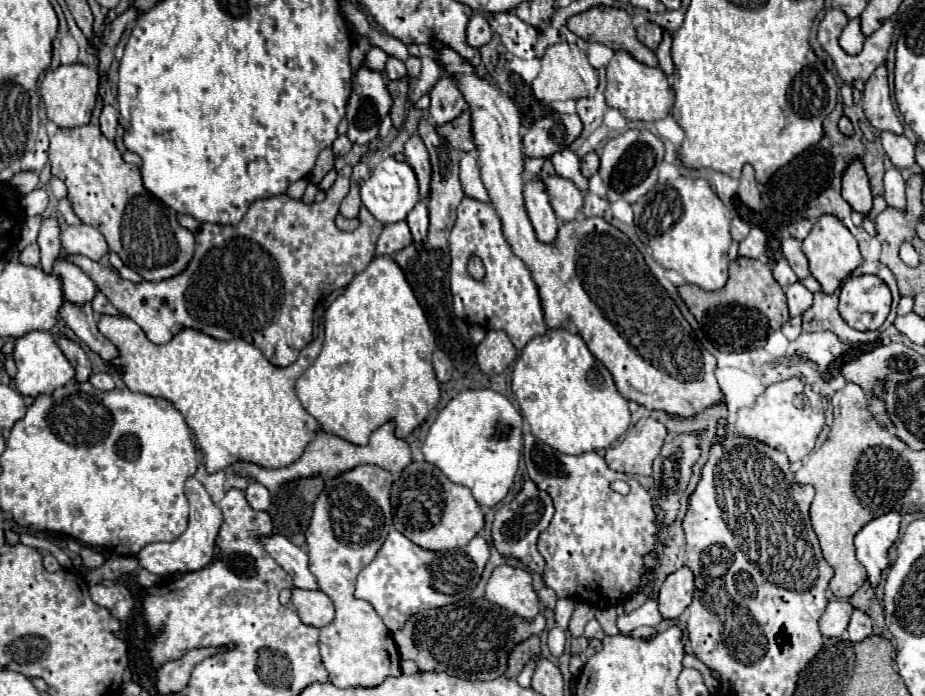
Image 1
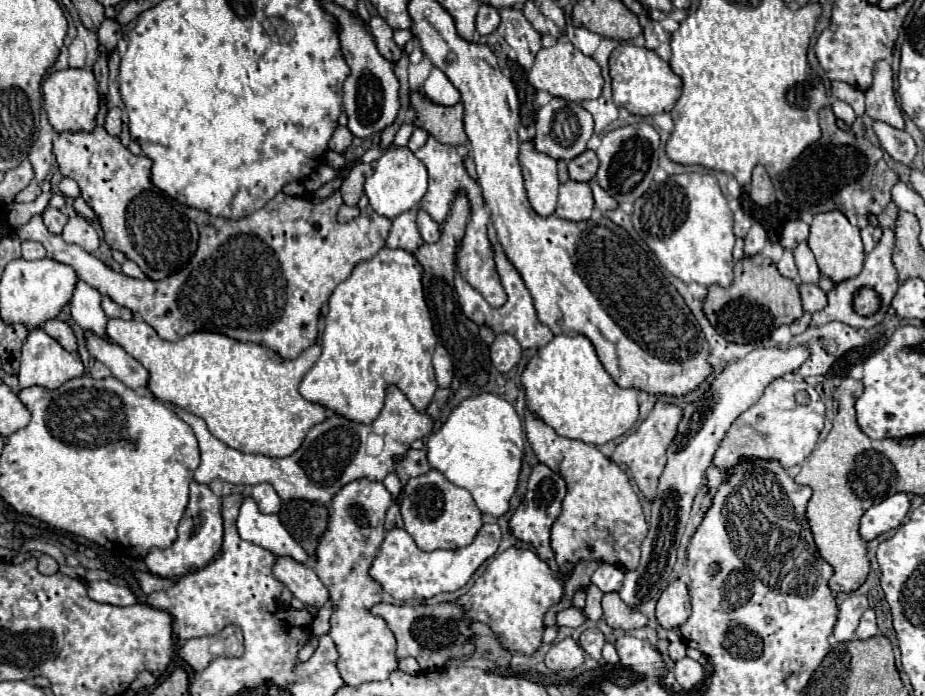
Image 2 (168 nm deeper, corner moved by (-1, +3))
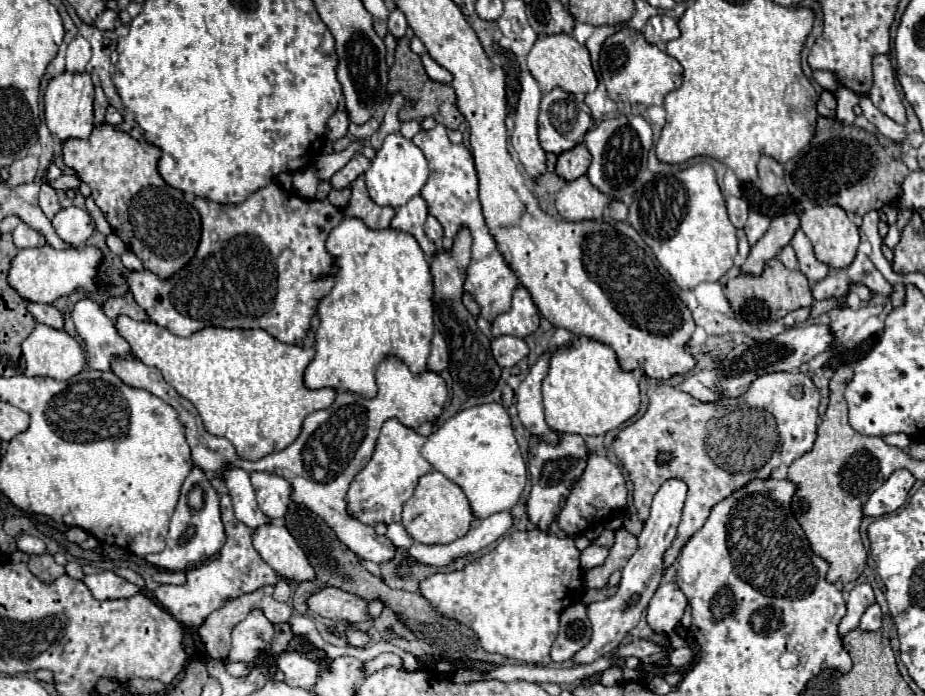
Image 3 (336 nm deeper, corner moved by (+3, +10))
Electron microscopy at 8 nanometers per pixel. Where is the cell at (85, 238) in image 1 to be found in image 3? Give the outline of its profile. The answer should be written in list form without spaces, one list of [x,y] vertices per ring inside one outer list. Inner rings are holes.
[[[76,206],[62,208],[52,218],[52,226],[54,226],[56,234],[72,246],[82,246],[94,232],[94,224],[92,224],[90,214],[82,208],[76,208]]]

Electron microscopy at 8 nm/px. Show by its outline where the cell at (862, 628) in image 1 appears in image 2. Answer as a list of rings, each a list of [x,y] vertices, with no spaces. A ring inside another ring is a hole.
[[[868,609],[862,619],[860,619],[860,625],[856,629],[856,637],[858,639],[870,639],[872,635],[878,633],[878,627],[876,627],[876,613],[874,609]]]

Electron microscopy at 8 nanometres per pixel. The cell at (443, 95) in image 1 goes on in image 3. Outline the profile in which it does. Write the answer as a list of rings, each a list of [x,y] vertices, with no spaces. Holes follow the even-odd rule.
[[[422,54],[422,64],[424,64],[424,70],[426,74],[434,80],[434,82],[440,82],[440,84],[450,84],[452,82],[452,74],[442,68],[440,64],[436,64],[428,54]]]

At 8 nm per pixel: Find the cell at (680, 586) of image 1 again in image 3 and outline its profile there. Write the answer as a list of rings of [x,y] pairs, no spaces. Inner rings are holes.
[[[674,582],[662,584],[648,604],[646,620],[648,620],[650,628],[654,632],[670,634],[678,626],[680,618],[684,616],[686,604],[688,604],[688,600],[686,600],[684,592],[678,588],[678,584],[674,584]]]

